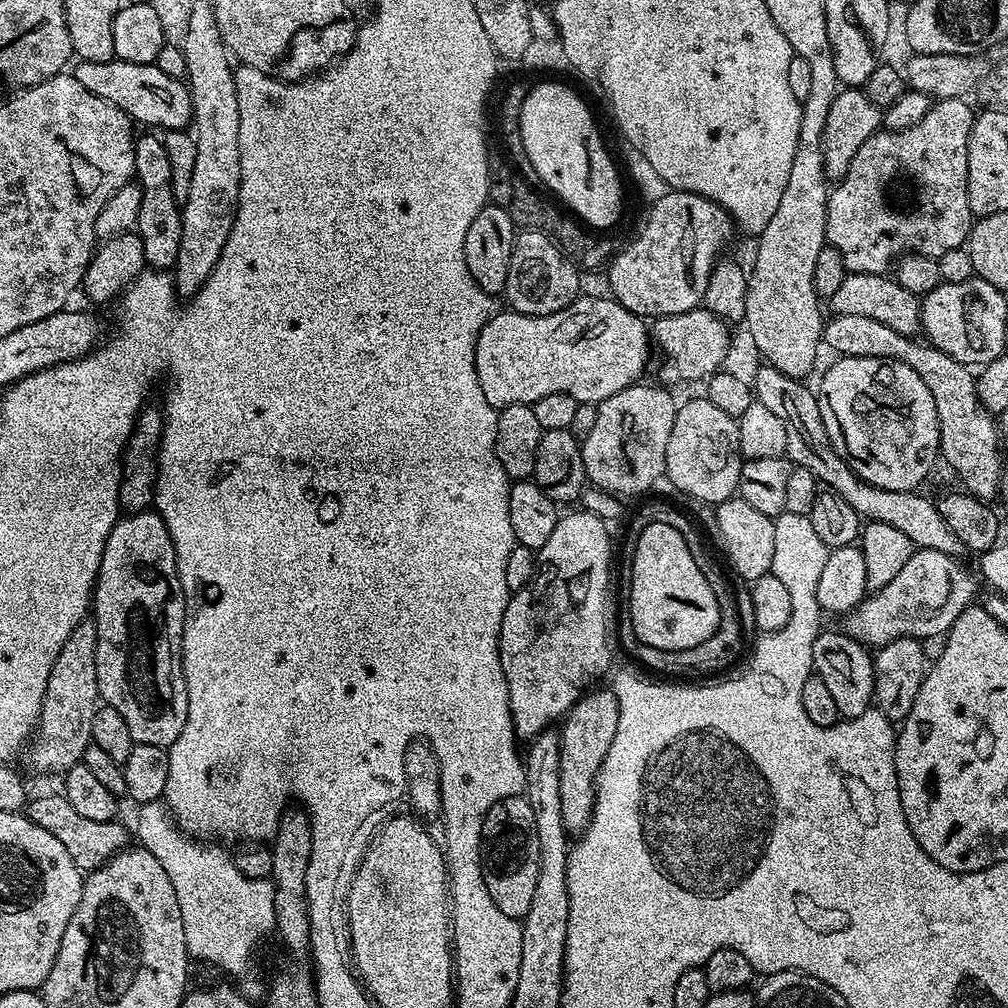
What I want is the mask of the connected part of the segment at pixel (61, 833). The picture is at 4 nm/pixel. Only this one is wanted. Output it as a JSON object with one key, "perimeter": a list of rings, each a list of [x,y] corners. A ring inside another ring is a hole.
{"perimeter":[[[62,794],[33,795],[26,805],[26,815],[35,824],[42,826],[42,830],[50,830],[50,834],[54,834],[54,838],[58,838],[58,842],[66,846],[70,858],[74,858],[74,866],[78,866],[84,874],[102,867],[111,856],[123,852],[130,844],[128,832],[120,822],[116,820],[93,822],[92,819],[78,814],[78,810],[74,810],[74,806],[70,806],[70,802]]]}

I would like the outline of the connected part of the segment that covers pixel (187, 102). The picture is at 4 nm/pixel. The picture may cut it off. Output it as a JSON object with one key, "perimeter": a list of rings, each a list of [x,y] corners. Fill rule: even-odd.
{"perimeter":[[[110,59],[106,62],[86,62],[80,60],[74,75],[90,94],[106,98],[118,110],[126,113],[133,122],[153,124],[156,130],[184,130],[192,123],[192,94],[184,80],[170,78],[162,74],[155,64],[135,64],[125,60]]]}

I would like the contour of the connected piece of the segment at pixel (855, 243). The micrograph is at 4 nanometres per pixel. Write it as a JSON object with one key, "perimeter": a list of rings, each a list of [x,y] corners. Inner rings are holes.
{"perimeter":[[[964,98],[936,100],[916,126],[900,132],[881,130],[862,142],[850,170],[828,193],[826,240],[842,254],[848,272],[884,274],[905,253],[943,258],[967,241],[974,223],[968,197],[968,147],[974,111],[967,103]]]}

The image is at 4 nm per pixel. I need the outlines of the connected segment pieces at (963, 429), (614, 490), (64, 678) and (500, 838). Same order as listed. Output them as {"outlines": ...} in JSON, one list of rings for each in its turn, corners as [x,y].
{"outlines":[[[[863,314],[833,315],[831,319],[829,324],[827,321],[823,325],[822,340],[827,347],[829,344],[836,351],[837,357],[897,360],[910,366],[910,370],[914,370],[914,374],[926,382],[938,410],[940,456],[943,463],[945,460],[956,471],[957,478],[964,483],[961,484],[963,491],[980,500],[995,501],[1000,490],[1000,475],[1006,470],[1006,464],[1000,461],[1002,433],[993,413],[980,405],[973,369],[950,358],[950,354],[938,350],[923,339],[903,336],[898,334],[898,330],[890,330],[886,322],[866,318]]],[[[645,382],[631,384],[626,390],[618,390],[610,398],[596,405],[597,418],[594,430],[582,441],[580,453],[584,463],[584,474],[587,483],[593,488],[609,492],[617,498],[636,496],[644,492],[656,479],[664,476],[664,463],[666,462],[666,446],[670,442],[670,430],[674,430],[674,418],[678,400],[671,396],[671,391],[655,392]]],[[[85,618],[74,626],[70,638],[62,642],[62,650],[58,650],[58,658],[46,682],[40,723],[27,749],[29,762],[40,772],[69,772],[75,764],[83,761],[84,751],[92,743],[92,723],[100,700],[97,654],[98,626],[95,619]]],[[[523,795],[511,796],[494,806],[484,816],[480,835],[480,865],[486,890],[494,898],[494,906],[510,918],[523,921],[534,899],[534,885],[538,882],[540,843],[534,822],[534,810]]]]}

